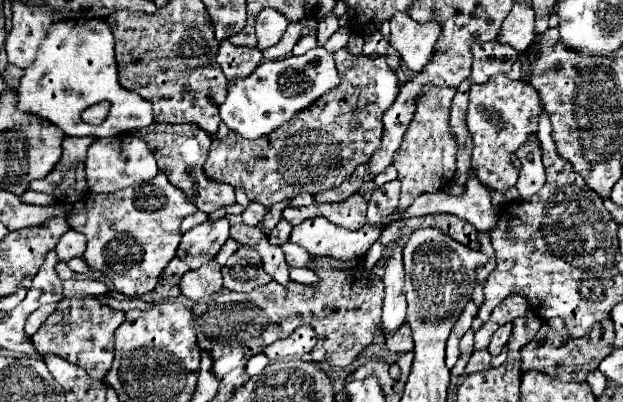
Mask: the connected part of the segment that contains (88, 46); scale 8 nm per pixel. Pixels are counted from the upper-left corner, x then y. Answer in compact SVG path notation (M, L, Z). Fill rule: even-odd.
M60 20L48 30L34 56L34 62L24 68L20 86L16 88L18 110L56 124L66 136L108 138L150 126L154 122L152 104L136 92L124 90L116 78L118 66L114 58L114 36L106 20ZM98 102L110 102L108 118L100 126L82 122L80 114Z

